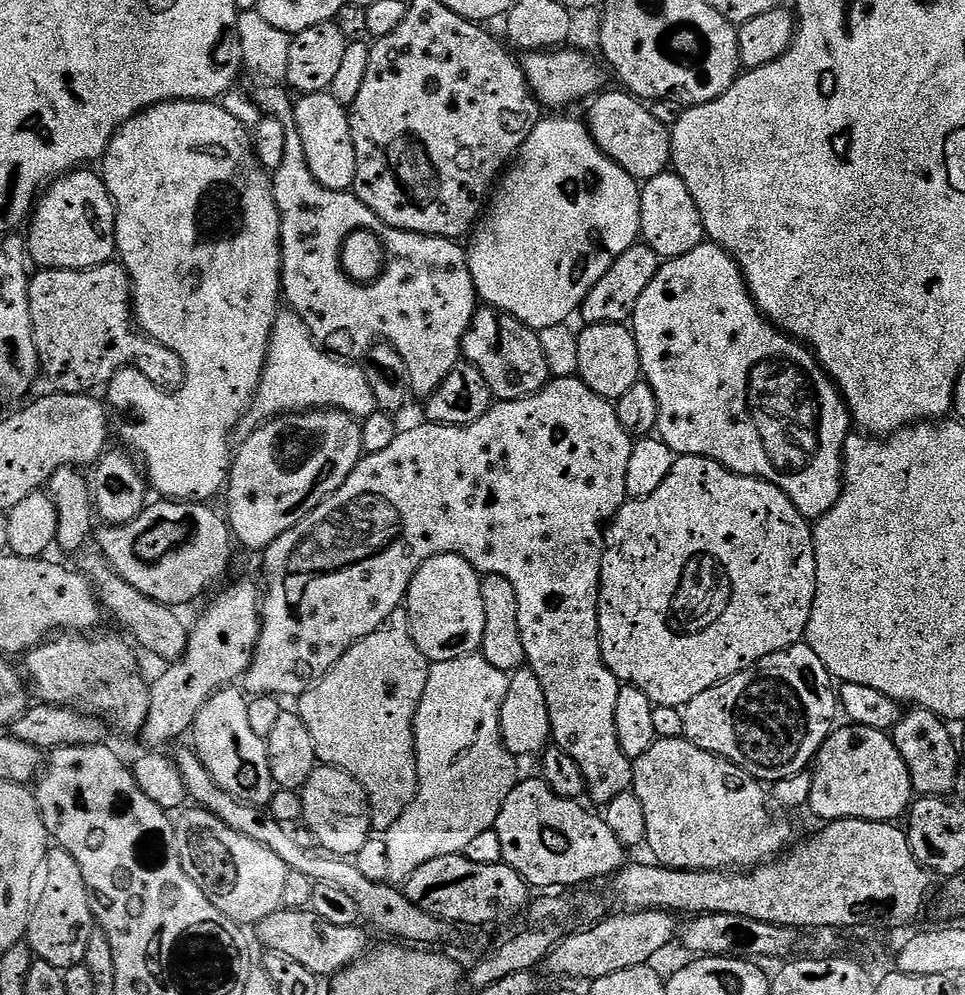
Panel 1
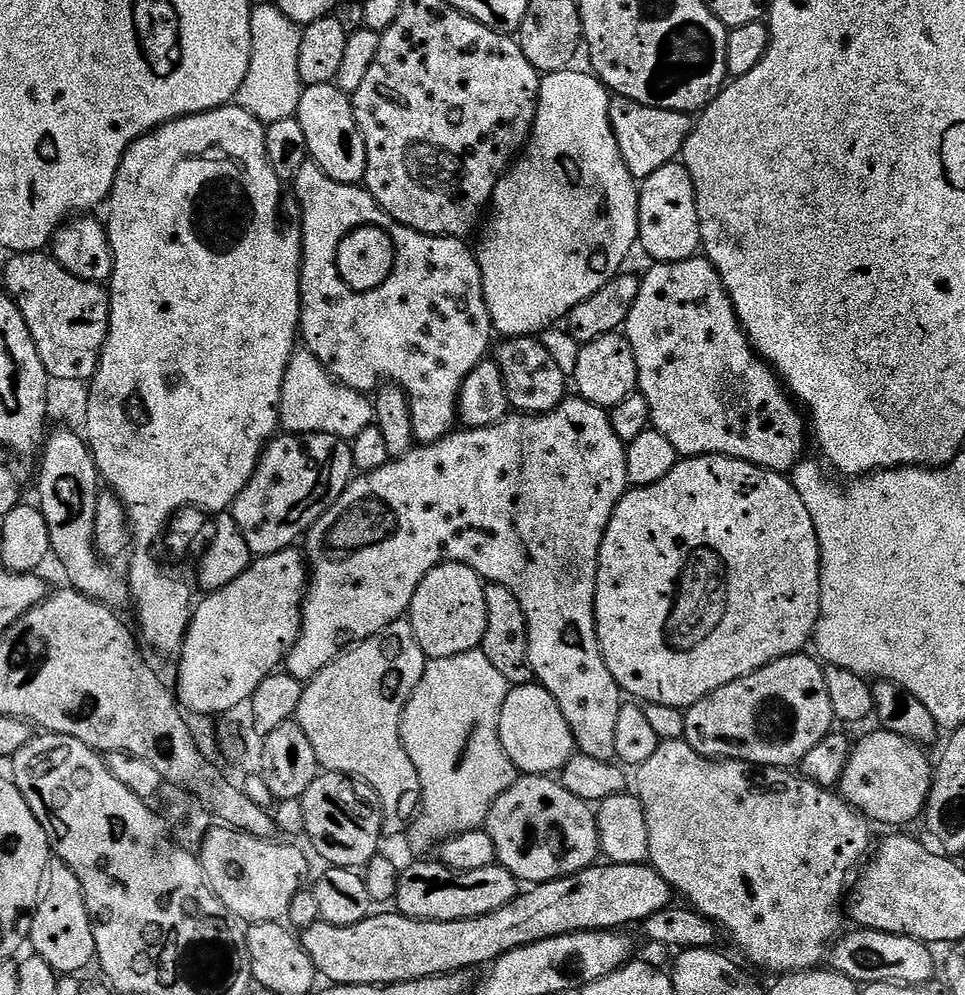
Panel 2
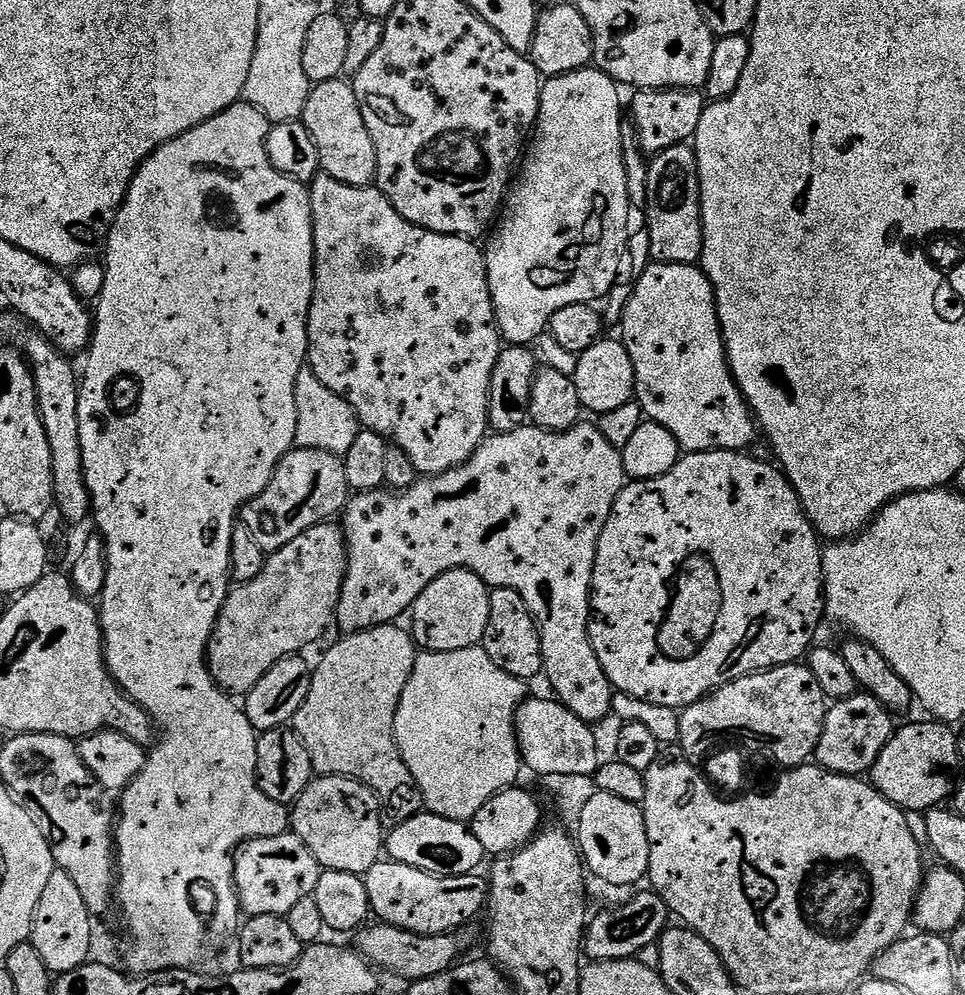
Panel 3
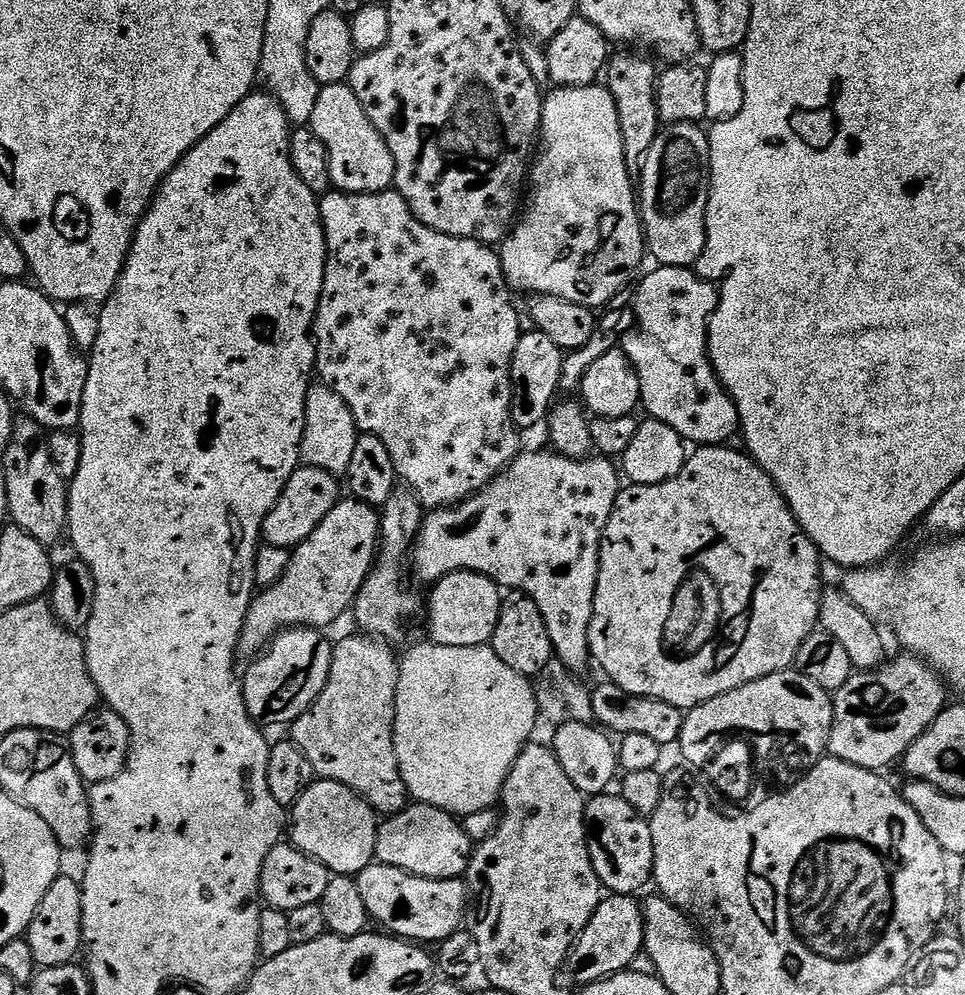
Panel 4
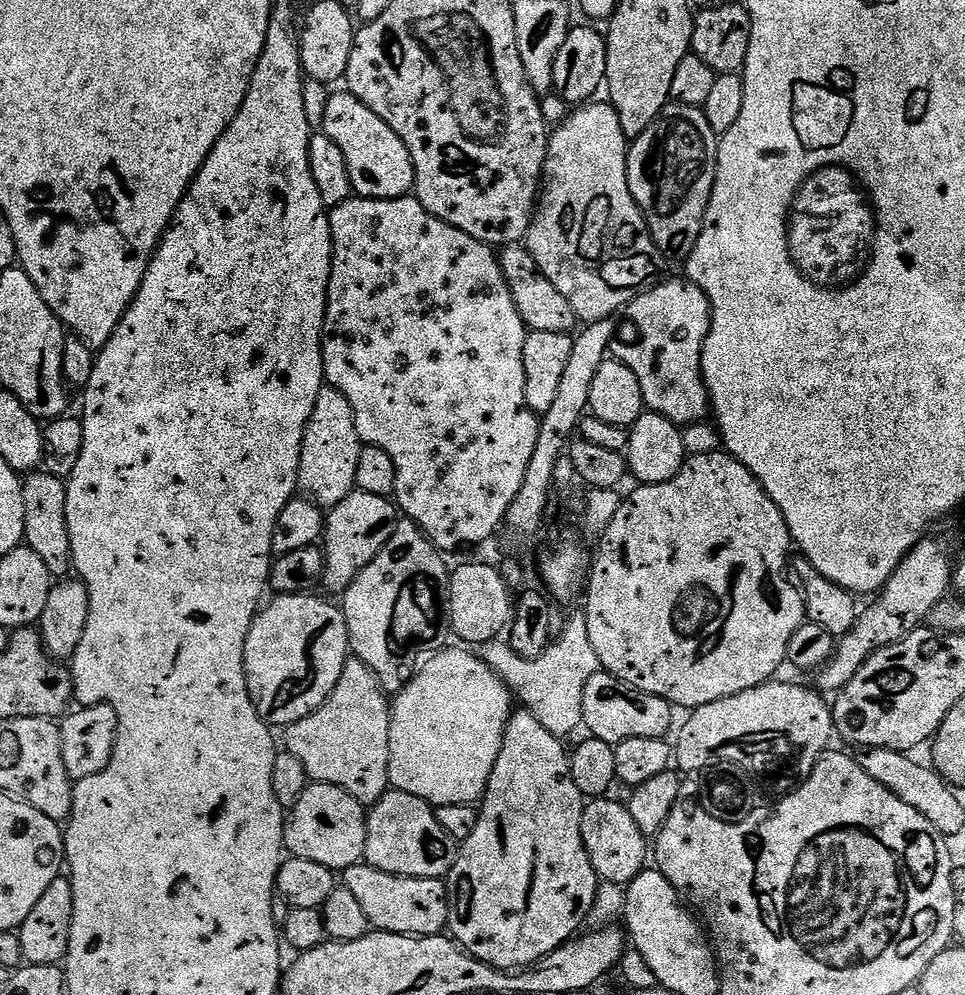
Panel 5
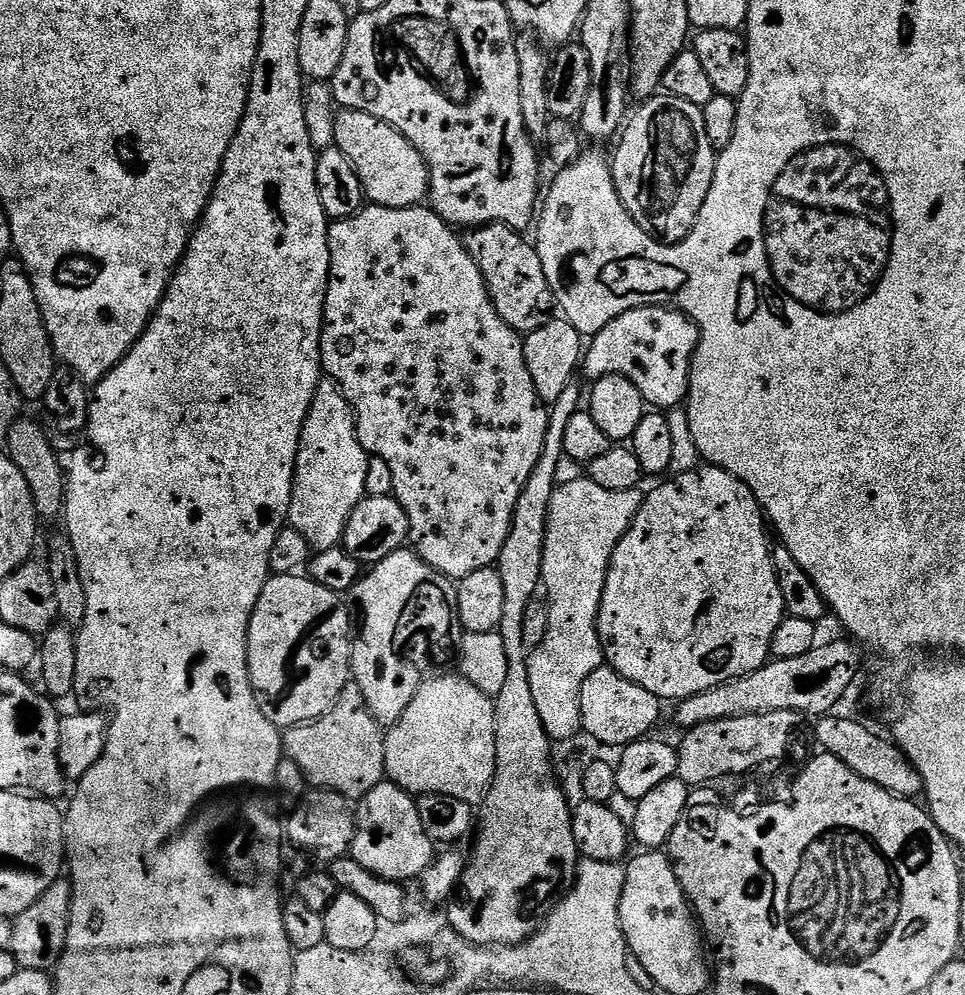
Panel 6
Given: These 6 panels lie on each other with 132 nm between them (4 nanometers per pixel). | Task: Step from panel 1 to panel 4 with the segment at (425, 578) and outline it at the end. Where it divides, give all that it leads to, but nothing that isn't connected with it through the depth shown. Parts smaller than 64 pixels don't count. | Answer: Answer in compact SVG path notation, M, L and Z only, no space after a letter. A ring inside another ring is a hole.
M455 572L431 585L432 597L426 600L428 632L431 643L442 646L473 648L488 644L498 626L502 589L490 578L477 572Z

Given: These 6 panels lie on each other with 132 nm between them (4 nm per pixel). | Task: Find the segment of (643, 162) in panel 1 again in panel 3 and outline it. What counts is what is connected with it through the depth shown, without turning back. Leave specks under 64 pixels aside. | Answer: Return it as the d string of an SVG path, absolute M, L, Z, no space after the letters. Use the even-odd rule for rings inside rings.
M641 88L631 95L630 123L636 130L640 149L649 157L657 156L662 150L670 150L670 146L689 143L695 137L706 107L703 91L694 88Z

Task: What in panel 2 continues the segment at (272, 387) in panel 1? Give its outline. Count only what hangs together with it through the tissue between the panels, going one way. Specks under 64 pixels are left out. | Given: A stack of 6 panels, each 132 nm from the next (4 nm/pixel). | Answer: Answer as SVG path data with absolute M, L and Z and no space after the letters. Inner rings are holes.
M306 350L293 352L290 362L286 366L286 378L282 382L281 429L298 436L305 436L311 432L314 434L330 434L350 442L355 436L362 434L362 430L373 427L375 418L373 401L365 393L339 384L322 366L322 362L318 362L318 358L314 358L314 354L310 354Z

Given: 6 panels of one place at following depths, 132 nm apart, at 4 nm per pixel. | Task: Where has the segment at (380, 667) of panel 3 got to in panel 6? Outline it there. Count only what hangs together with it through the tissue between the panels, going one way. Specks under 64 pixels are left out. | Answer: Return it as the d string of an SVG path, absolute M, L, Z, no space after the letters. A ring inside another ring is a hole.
M350 682L325 716L310 724L283 729L282 752L287 759L302 766L302 774L306 774L309 785L340 792L349 801L356 802L385 779L385 735L380 721L368 709L363 690L355 682Z

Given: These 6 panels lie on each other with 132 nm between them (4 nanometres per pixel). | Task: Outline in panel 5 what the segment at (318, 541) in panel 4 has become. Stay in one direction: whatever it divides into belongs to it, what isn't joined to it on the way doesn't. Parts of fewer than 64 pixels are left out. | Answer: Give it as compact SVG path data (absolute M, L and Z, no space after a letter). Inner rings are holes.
M354 490L342 502L338 502L327 513L324 522L322 547L324 550L323 587L333 588L336 594L343 593L345 588L358 578L360 571L390 542L390 534L394 534L398 519L398 508L387 496L366 494Z

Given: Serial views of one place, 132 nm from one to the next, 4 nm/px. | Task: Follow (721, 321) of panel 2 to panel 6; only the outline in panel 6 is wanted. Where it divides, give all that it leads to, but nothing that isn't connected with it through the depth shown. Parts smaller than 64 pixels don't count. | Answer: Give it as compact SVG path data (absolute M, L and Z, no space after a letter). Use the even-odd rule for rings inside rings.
M633 306L629 312L614 318L597 336L591 337L582 366L592 378L601 376L628 376L636 381L644 399L660 410L669 410L675 404L683 405L689 399L692 386L692 359L700 344L700 330L695 321L671 306Z

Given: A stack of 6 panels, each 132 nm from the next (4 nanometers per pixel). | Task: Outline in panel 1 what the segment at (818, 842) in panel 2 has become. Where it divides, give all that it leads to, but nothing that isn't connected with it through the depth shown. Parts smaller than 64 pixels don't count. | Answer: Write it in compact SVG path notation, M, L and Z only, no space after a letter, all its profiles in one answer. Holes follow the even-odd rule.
M683 738L679 740L657 740L654 746L650 746L650 750L646 750L646 754L642 754L636 759L632 765L631 791L636 793L638 802L642 802L642 811L646 813L646 848L652 851L651 859L665 868L747 870L781 855L789 847L790 841L793 839L793 837L791 838L791 826L784 820L775 820L772 817L773 809L770 807L770 792L761 781L755 780L746 770L734 766L734 762L730 762L721 756L710 754Z

